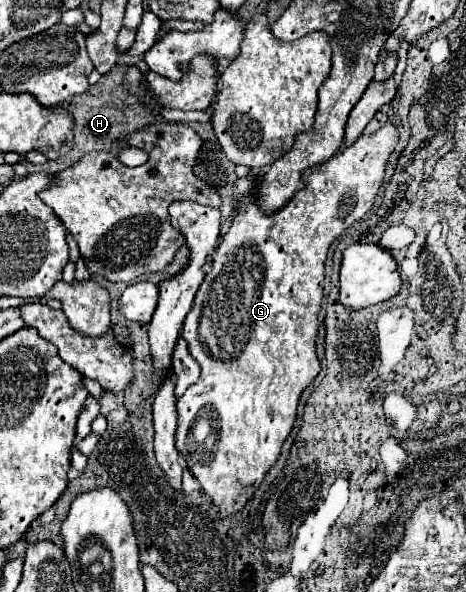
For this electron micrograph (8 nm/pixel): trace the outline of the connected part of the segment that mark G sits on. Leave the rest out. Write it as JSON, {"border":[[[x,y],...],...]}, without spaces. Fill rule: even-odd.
{"border":[[[378,112],[352,146],[342,146],[332,158],[312,170],[306,170],[304,188],[274,214],[264,214],[260,210],[256,202],[260,178],[252,170],[234,184],[234,200],[238,204],[236,214],[216,248],[212,270],[200,284],[194,306],[182,328],[182,338],[188,342],[190,354],[198,360],[202,372],[198,382],[194,382],[184,396],[176,400],[176,448],[198,478],[204,494],[208,494],[220,508],[222,518],[242,510],[260,486],[264,474],[274,466],[280,448],[294,426],[298,398],[320,372],[314,346],[320,304],[324,298],[326,252],[342,230],[360,220],[372,208],[384,180],[388,158],[396,144],[396,126],[384,112]]]}

